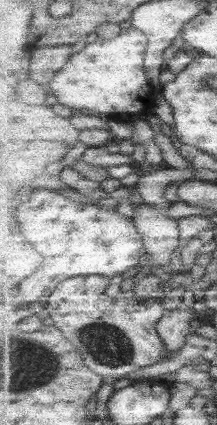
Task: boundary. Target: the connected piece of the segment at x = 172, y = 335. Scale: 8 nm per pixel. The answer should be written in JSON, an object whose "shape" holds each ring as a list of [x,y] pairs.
{"shape":[[[186,305],[183,306],[167,313],[158,326],[160,335],[168,347],[170,358],[176,357],[176,353],[186,346],[188,338],[193,333],[190,321],[200,318],[194,310],[182,311],[188,309]]]}

